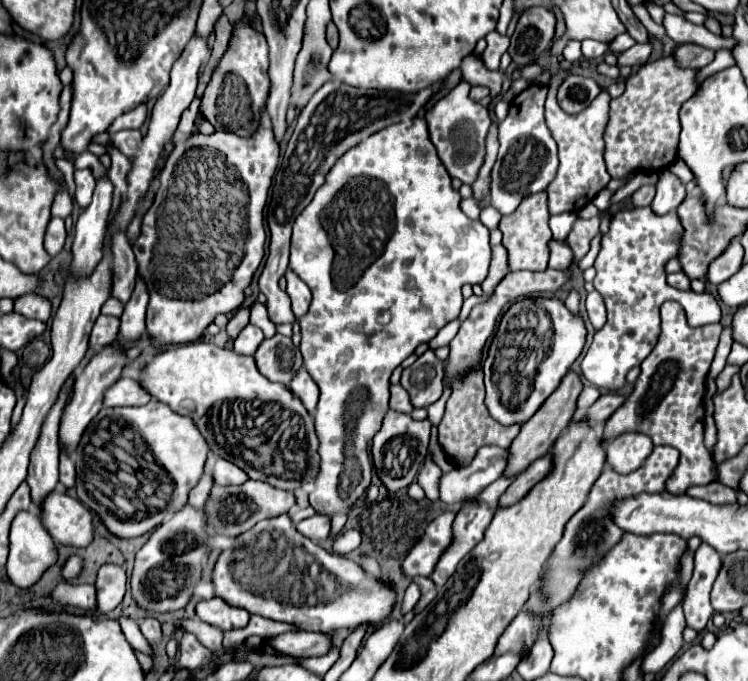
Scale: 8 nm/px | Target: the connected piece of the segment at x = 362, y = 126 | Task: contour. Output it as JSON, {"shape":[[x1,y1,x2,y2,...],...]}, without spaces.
{"shape":[[326,82,298,114,296,128,288,140,286,152,274,176,272,200,268,204,270,246,266,264,258,278,258,288,268,298,266,308,274,324,284,324,284,322,292,324,296,320,290,308,288,294,282,292,278,286,278,280,288,270,290,234,296,216,304,210,304,206,310,204,314,192,324,184,328,170,346,150,350,150,370,134,390,124,414,118,418,110,430,100,430,96,432,96,430,88,424,88,418,94,392,94,392,92,384,94,382,90,356,90,352,86,340,86,340,82]]}

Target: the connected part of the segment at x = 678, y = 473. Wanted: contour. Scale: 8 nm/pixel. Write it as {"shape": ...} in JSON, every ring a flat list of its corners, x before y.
{"shape":[[664,302,660,308,660,318,662,318,662,326,660,326,662,332,660,332,658,344,654,346,650,356,642,362,642,372,634,384,632,394,626,398,624,406,620,406,604,424,604,432,602,432,600,440,604,444,608,444,610,440,614,440,616,436,620,436,624,432,642,432,642,434,650,436,656,446,676,448,680,452,680,460,678,460,678,466,674,468,672,476,666,480,666,490,672,494,684,494,690,486,708,484,716,478,716,474,712,472,710,452,704,448,704,442,702,442,702,438,704,438,704,424,702,422,704,422,706,376,708,376,710,364,714,360,714,354,716,354,722,326,708,324,702,328,690,328,686,322,686,314,678,302]]}

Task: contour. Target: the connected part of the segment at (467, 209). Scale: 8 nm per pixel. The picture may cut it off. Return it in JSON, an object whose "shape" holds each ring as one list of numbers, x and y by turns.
{"shape":[[462,198,460,208,462,208,462,212,464,212,468,218,472,218,472,220,476,220,476,218,480,216,480,206,474,202,474,198]]}

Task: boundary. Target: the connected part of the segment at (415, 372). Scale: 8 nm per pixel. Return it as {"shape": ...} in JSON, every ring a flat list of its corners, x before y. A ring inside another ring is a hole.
{"shape":[[426,350,410,368,404,368,400,384,410,394,414,408,426,408,442,396,442,362]]}

